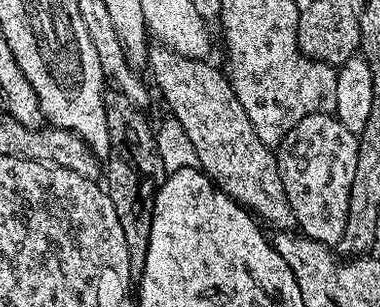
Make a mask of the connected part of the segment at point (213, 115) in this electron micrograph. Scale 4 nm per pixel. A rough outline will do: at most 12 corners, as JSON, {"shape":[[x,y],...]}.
{"shape":[[150,47],[201,171],[258,221],[296,229],[274,149],[228,75]]}

